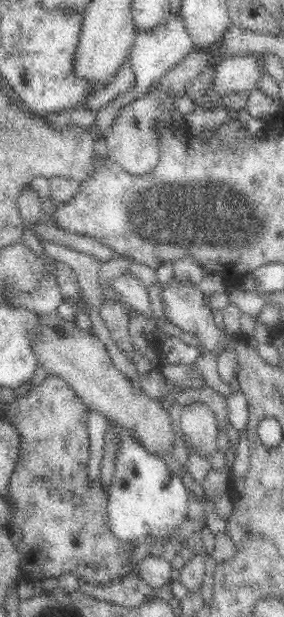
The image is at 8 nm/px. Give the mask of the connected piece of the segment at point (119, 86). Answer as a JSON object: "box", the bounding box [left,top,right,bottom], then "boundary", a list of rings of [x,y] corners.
{"box":[80,54,137,110],"boundary":[[[126,54],[118,71],[111,80],[108,85],[99,89],[94,96],[88,97],[80,107],[90,106],[94,108],[94,110],[101,110],[104,106],[108,105],[113,100],[117,100],[122,94],[127,93],[135,87],[137,80],[130,54]]]}

